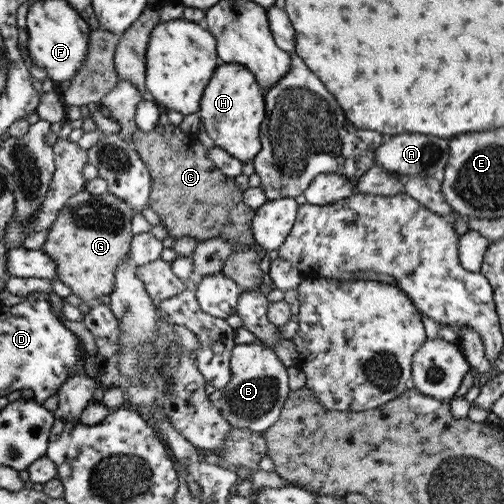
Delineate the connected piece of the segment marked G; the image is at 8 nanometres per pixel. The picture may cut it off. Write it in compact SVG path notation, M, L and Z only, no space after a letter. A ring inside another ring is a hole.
M82 190L78 194L71 196L60 210L58 218L52 223L50 233L46 237L46 242L40 250L44 251L56 263L56 273L58 280L72 290L72 294L79 297L84 304L95 302L100 296L110 296L114 291L114 273L125 258L129 258L129 248L133 232L131 222L133 221L133 210L121 198L112 193L95 195L88 190Z

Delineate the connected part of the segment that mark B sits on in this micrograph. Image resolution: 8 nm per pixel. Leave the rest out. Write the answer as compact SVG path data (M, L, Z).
M259 343L237 345L232 350L229 367L231 379L224 388L220 388L224 395L215 404L217 409L232 427L249 428L264 434L280 418L286 404L290 392L287 367L274 350Z

